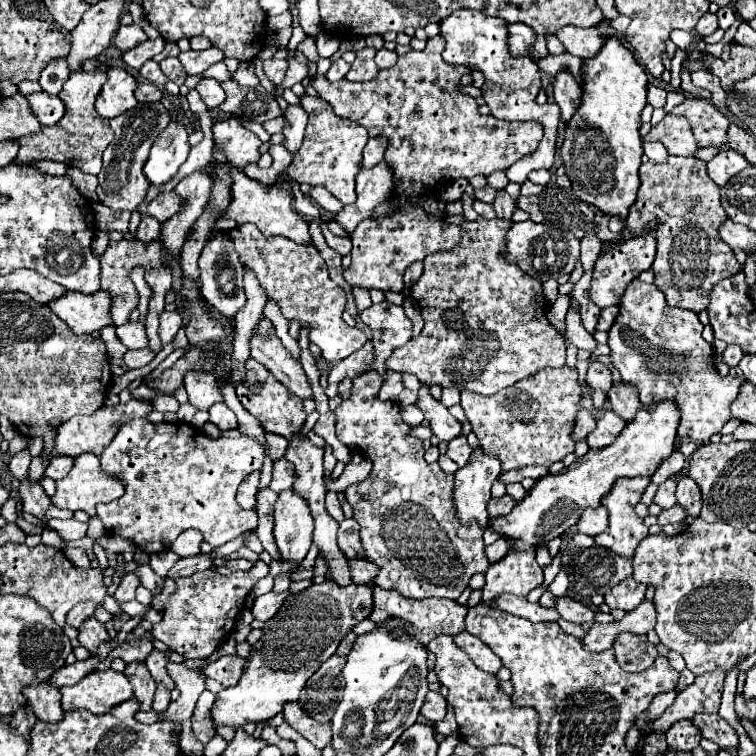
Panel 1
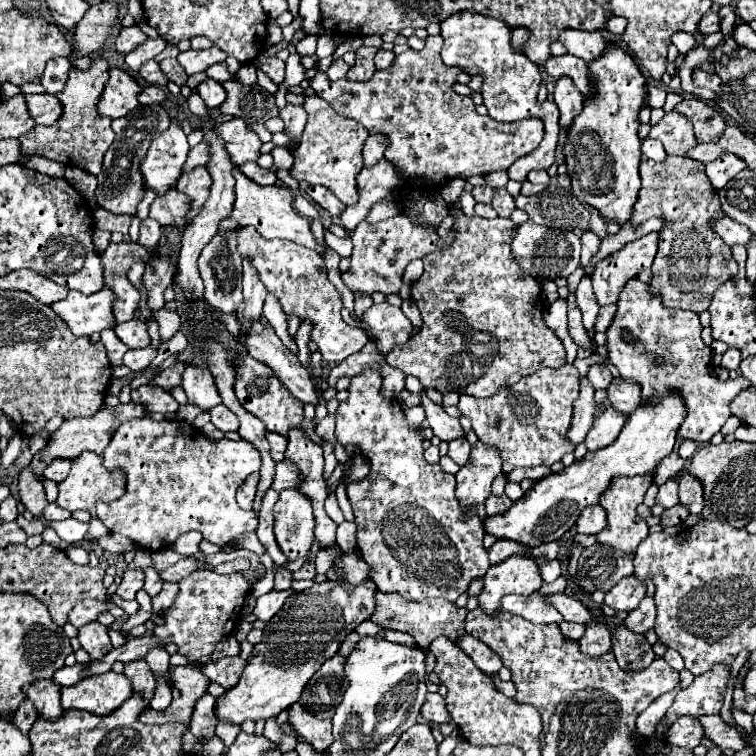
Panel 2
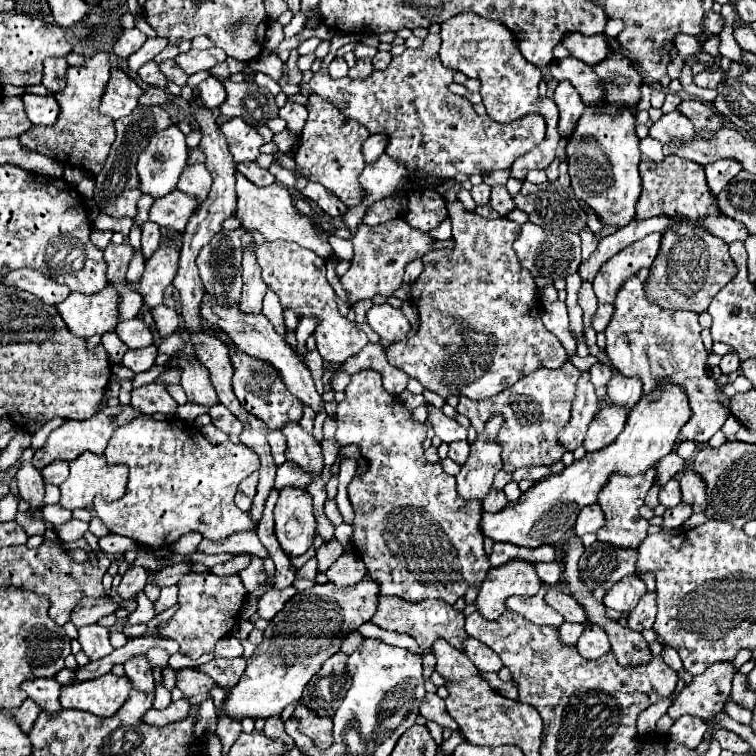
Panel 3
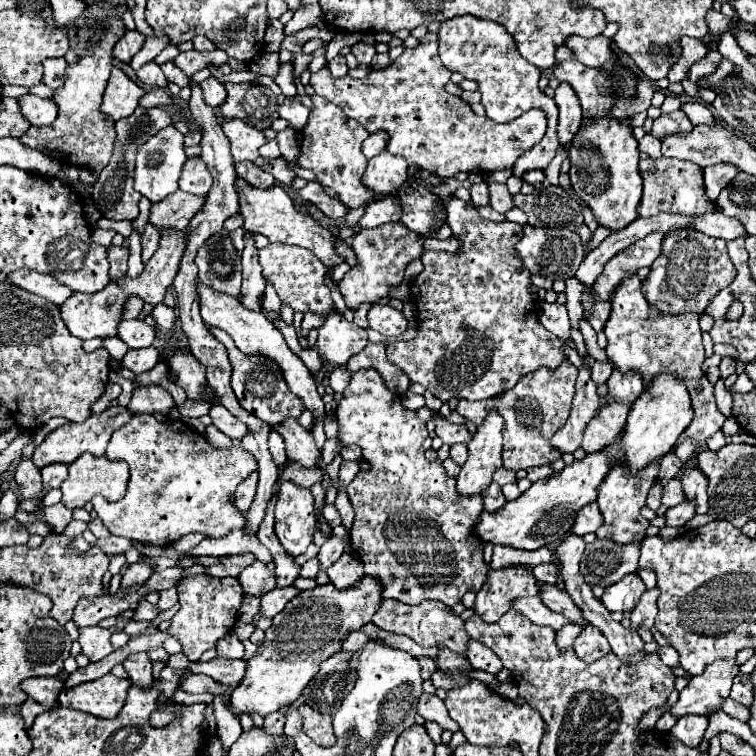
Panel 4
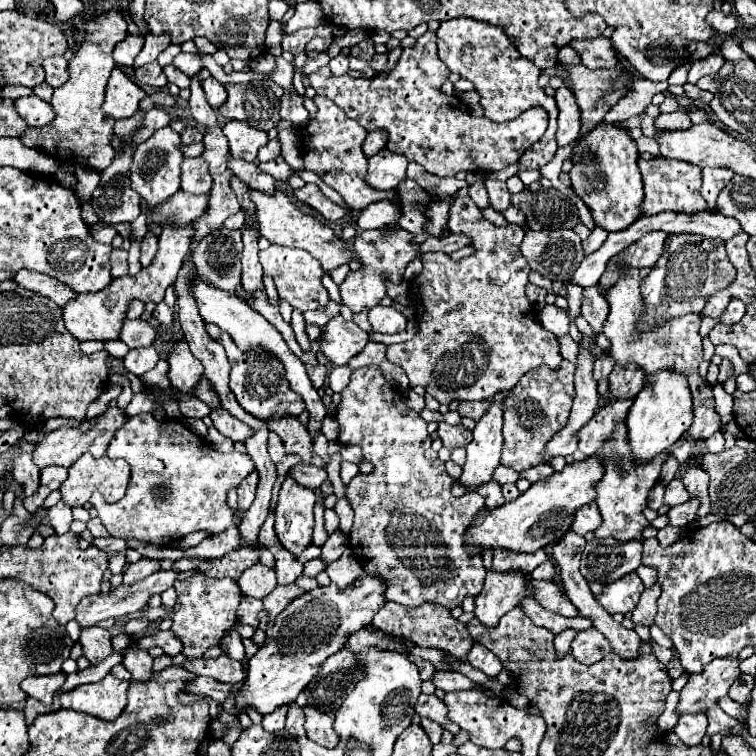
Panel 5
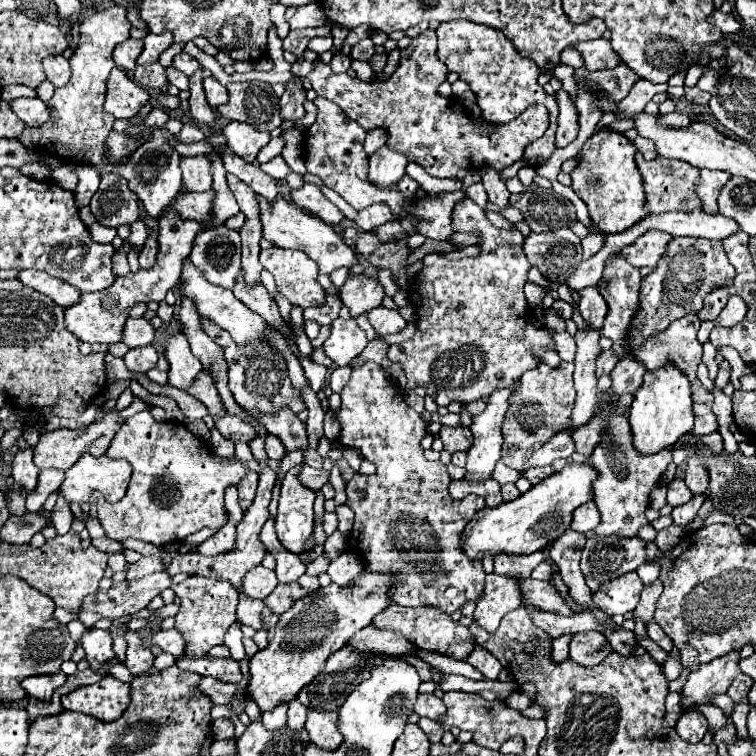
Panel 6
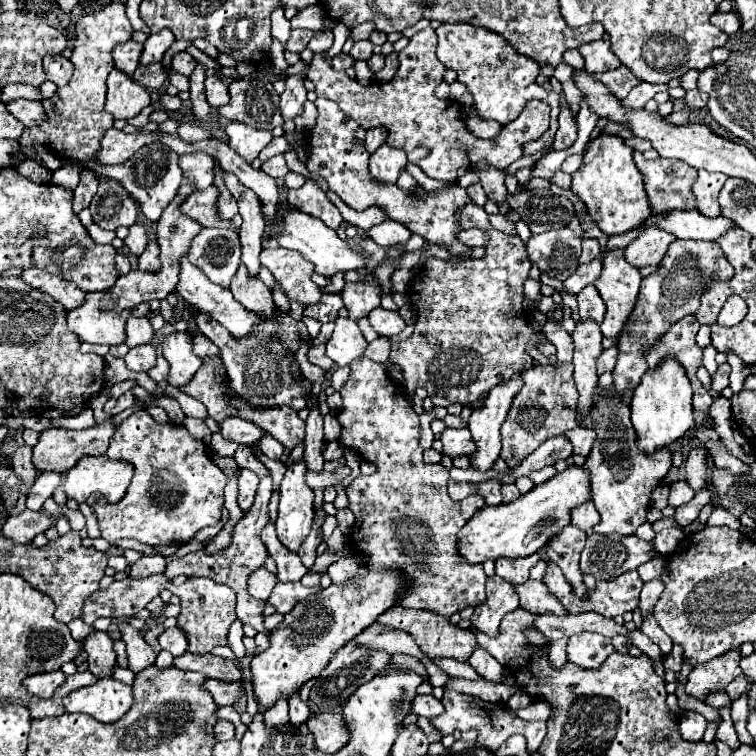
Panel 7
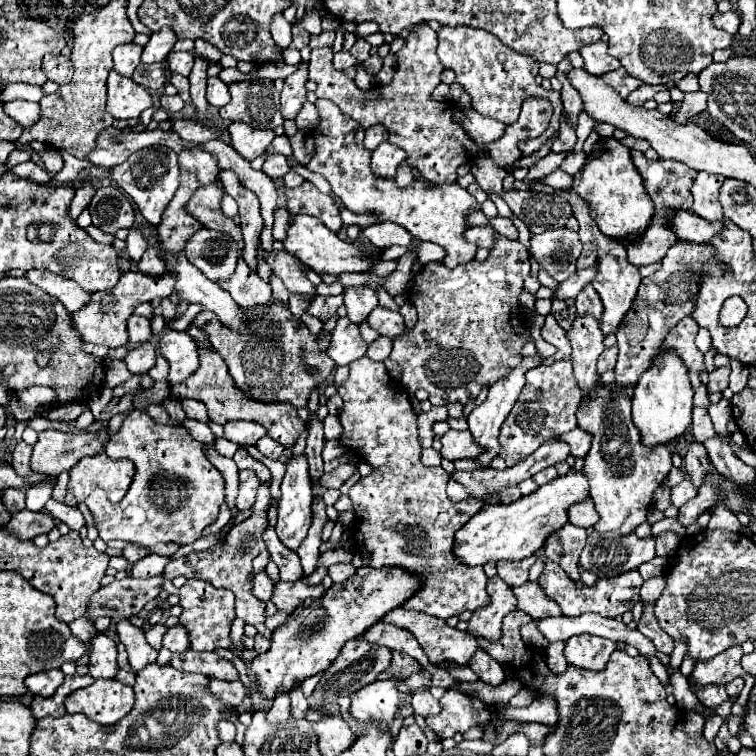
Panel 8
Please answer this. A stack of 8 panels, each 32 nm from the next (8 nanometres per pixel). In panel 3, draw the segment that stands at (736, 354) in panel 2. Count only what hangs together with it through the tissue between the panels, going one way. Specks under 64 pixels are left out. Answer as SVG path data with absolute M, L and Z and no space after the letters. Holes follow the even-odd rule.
M734 350L722 356L722 362L720 362L720 370L722 370L724 374L730 374L730 372L736 372L738 368L740 368L740 358L738 358L738 354L736 354Z

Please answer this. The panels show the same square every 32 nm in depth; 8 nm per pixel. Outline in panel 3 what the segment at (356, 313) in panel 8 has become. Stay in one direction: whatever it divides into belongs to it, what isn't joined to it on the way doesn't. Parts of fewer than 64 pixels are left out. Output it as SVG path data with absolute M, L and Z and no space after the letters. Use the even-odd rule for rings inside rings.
M402 216L382 222L382 224L376 224L376 226L358 224L356 232L352 234L352 244L354 244L352 266L340 278L342 286L350 294L352 304L362 298L372 298L374 294L382 294L386 298L392 296L402 284L404 268L412 260L422 258L426 252L434 250L434 242L436 240L430 236L430 232L422 232L418 228L412 228Z

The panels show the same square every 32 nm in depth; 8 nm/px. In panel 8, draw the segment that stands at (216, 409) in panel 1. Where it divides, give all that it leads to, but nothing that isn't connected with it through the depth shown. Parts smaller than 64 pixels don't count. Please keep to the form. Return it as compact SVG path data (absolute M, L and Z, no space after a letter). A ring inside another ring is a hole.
M228 420L224 424L224 438L232 440L240 446L248 446L248 444L256 444L262 436L266 434L266 430L256 424L256 422L246 422L246 420Z

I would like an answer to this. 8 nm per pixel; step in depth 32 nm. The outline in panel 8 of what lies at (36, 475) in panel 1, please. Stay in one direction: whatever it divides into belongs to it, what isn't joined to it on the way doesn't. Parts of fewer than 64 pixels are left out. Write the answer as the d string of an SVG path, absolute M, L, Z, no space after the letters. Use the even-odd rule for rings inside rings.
M108 426L98 432L60 432L44 430L38 434L38 442L32 452L32 470L40 474L58 476L70 470L84 456L96 456L106 450Z

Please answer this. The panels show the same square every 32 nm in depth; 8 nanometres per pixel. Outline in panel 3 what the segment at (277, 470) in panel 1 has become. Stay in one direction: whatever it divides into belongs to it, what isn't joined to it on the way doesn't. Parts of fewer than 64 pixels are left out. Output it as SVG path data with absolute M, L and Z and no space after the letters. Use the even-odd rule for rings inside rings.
M284 462L278 466L278 472L276 472L276 482L274 482L274 488L276 490L282 490L284 486L294 486L294 488L304 488L308 484L310 476L304 474L304 470L300 470L294 462Z

